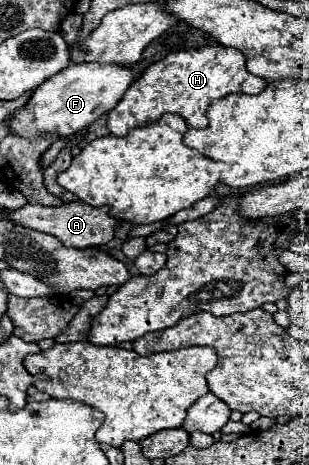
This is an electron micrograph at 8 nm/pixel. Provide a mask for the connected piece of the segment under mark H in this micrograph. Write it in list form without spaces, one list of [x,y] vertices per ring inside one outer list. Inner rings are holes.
[[[204,46],[198,50],[182,50],[150,64],[144,74],[126,90],[114,110],[108,112],[108,130],[114,136],[126,136],[130,128],[156,122],[162,114],[180,114],[190,128],[208,126],[208,108],[214,100],[234,92],[259,94],[266,82],[246,70],[246,58],[240,50],[226,46]]]

